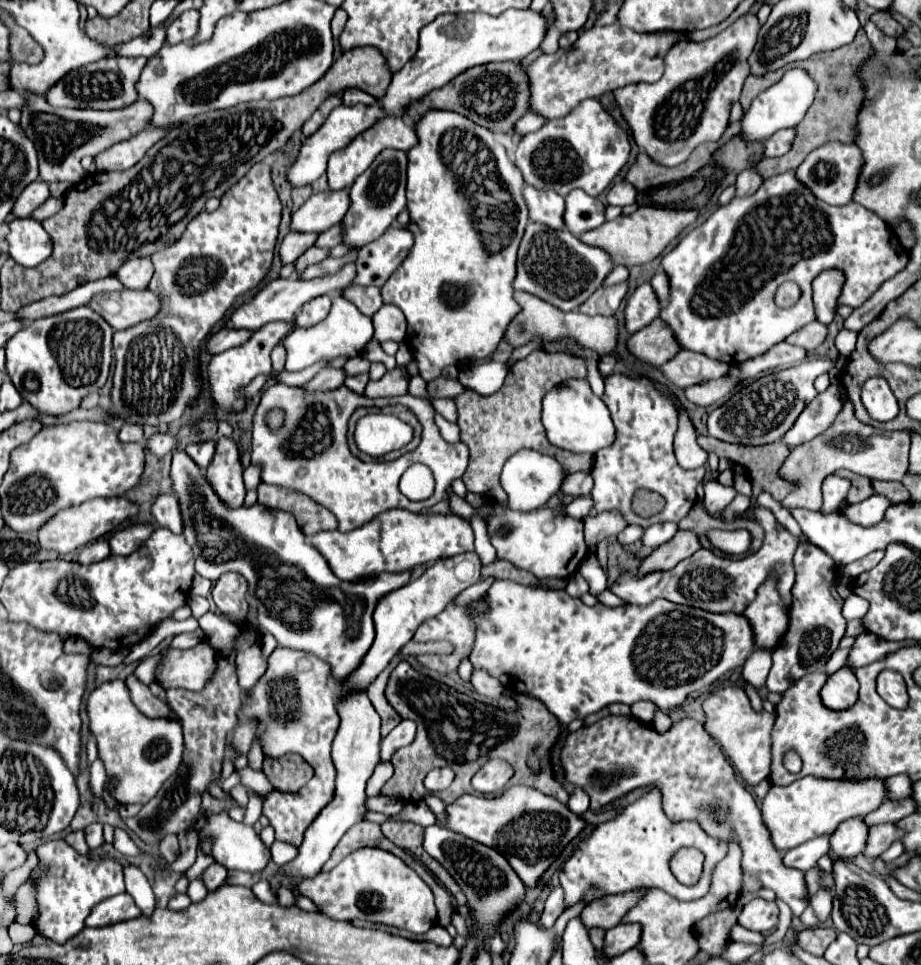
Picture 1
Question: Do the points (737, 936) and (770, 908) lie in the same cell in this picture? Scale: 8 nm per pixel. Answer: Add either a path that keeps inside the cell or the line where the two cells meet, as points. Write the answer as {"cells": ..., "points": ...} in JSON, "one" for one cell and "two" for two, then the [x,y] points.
{"cells":"two","points":[[738,923],[748,928],[748,930],[761,932],[765,935]]}

